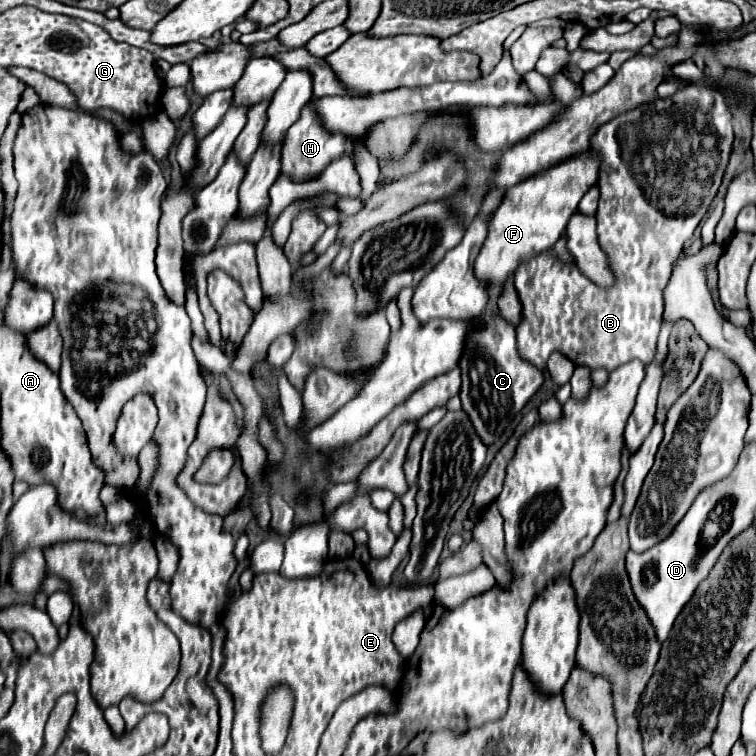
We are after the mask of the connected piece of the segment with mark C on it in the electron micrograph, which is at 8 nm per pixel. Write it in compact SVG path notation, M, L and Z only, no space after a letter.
M483 316L483 328L475 332L475 336L471 336L467 352L463 354L459 366L463 372L463 386L459 394L463 410L467 412L475 432L487 446L495 442L497 430L509 426L509 422L521 412L521 408L545 382L543 370L521 358L515 326L505 322L501 316Z

